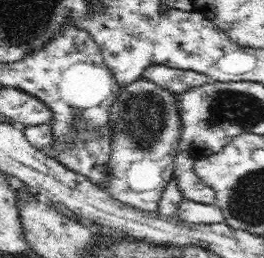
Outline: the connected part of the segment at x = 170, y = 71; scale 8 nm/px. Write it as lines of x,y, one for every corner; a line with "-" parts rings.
151,65
144,70
141,77
156,82
159,86
171,90
175,95
209,82
204,74
189,69
174,69
167,65

